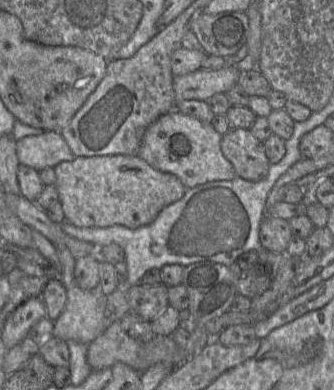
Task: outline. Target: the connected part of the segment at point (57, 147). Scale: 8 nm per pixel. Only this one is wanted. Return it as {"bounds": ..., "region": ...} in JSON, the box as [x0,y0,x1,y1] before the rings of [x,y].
{"bounds":[16,131,76,171],"region":[[[46,131],[40,135],[25,136],[16,140],[20,164],[40,171],[55,167],[63,161],[72,161],[76,156],[71,151],[61,132]]]}

